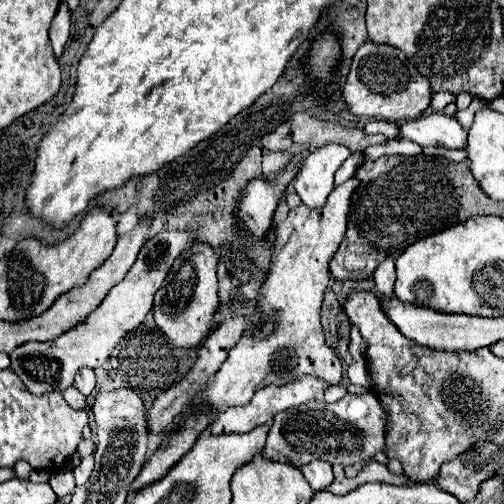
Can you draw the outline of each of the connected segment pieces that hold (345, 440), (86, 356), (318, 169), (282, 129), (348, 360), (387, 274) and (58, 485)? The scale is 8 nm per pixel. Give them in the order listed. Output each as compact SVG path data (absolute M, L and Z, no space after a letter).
M372 392L362 396L346 394L334 404L328 404L324 400L310 400L274 416L264 456L268 460L290 464L296 468L310 464L310 460L326 460L330 464L348 466L358 460L368 460L376 452L382 452L384 430L386 412Z
M174 230L174 232L156 234L152 240L148 240L142 246L134 266L128 270L124 280L110 290L110 294L102 300L102 304L94 312L90 312L90 316L86 316L86 320L76 324L70 332L58 336L58 340L30 342L30 344L18 346L10 354L10 360L12 360L10 368L20 376L26 388L30 388L30 392L34 392L36 396L52 392L54 388L58 388L58 392L64 392L66 388L74 384L74 376L78 370L100 368L104 362L110 360L114 346L118 346L118 342L128 332L134 332L144 322L146 314L152 310L154 292L158 292L158 288L162 286L176 256L188 246L192 246L190 230Z
M326 144L312 150L294 180L296 194L308 208L322 208L334 188L334 172L352 152L342 144Z
M280 124L274 132L266 134L262 138L262 146L270 152L288 152L292 148L292 140L290 140L290 128L288 124Z
M344 336L338 338L338 342L336 342L336 352L338 352L338 356L344 360L346 366L352 364L352 356L350 356L350 352L348 352L348 338L344 338Z
M388 258L374 272L376 292L382 296L390 296L390 292L394 288L394 280L396 280L396 266L394 266L394 260Z
M64 470L64 472L54 474L54 476L50 478L50 486L52 486L52 490L54 490L54 494L56 494L58 498L66 498L68 492L74 492L74 488L76 488L74 476L72 476L70 470Z

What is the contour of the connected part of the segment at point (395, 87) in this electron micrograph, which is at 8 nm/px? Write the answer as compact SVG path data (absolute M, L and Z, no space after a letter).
M366 42L352 58L346 84L342 88L344 102L354 116L368 116L376 120L400 122L414 120L430 106L430 80L408 64L402 50L386 44Z

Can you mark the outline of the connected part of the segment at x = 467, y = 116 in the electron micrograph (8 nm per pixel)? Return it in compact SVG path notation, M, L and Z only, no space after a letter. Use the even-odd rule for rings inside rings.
M472 98L472 102L470 102L470 106L466 108L466 110L462 110L462 112L456 112L456 120L468 130L470 128L470 124L472 124L472 120L474 120L474 114L478 112L478 108L482 108L486 102L484 100L480 100L480 98Z

